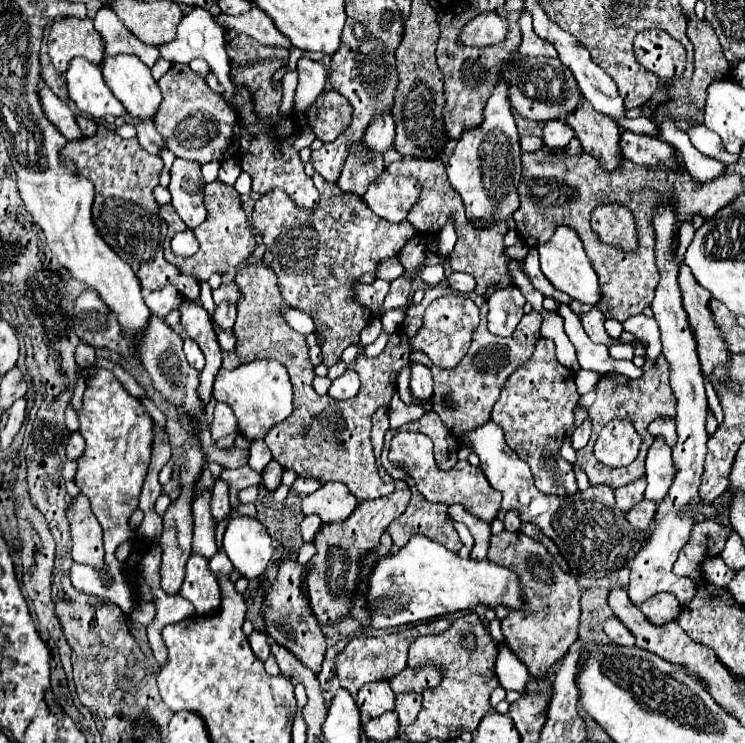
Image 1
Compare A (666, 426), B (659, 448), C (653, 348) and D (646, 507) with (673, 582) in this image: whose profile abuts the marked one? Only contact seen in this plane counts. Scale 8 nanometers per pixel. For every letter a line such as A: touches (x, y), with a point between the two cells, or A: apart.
A: touches (676, 434)
B: touches (673, 478)
C: touches (659, 333)
D: touches (653, 517)

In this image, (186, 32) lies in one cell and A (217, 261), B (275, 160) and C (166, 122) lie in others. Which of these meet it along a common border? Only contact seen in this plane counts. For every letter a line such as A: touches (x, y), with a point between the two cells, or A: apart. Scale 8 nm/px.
A: apart
B: touches (232, 84)
C: touches (224, 98)

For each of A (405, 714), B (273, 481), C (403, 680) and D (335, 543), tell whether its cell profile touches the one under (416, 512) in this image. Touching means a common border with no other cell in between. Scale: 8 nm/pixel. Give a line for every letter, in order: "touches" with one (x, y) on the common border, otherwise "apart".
A: apart
B: apart
C: apart
D: touches (404, 509)

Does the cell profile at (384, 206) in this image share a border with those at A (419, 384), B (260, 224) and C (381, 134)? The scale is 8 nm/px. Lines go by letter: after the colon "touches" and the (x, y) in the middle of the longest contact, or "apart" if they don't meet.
A: apart
B: touches (378, 215)
C: apart

